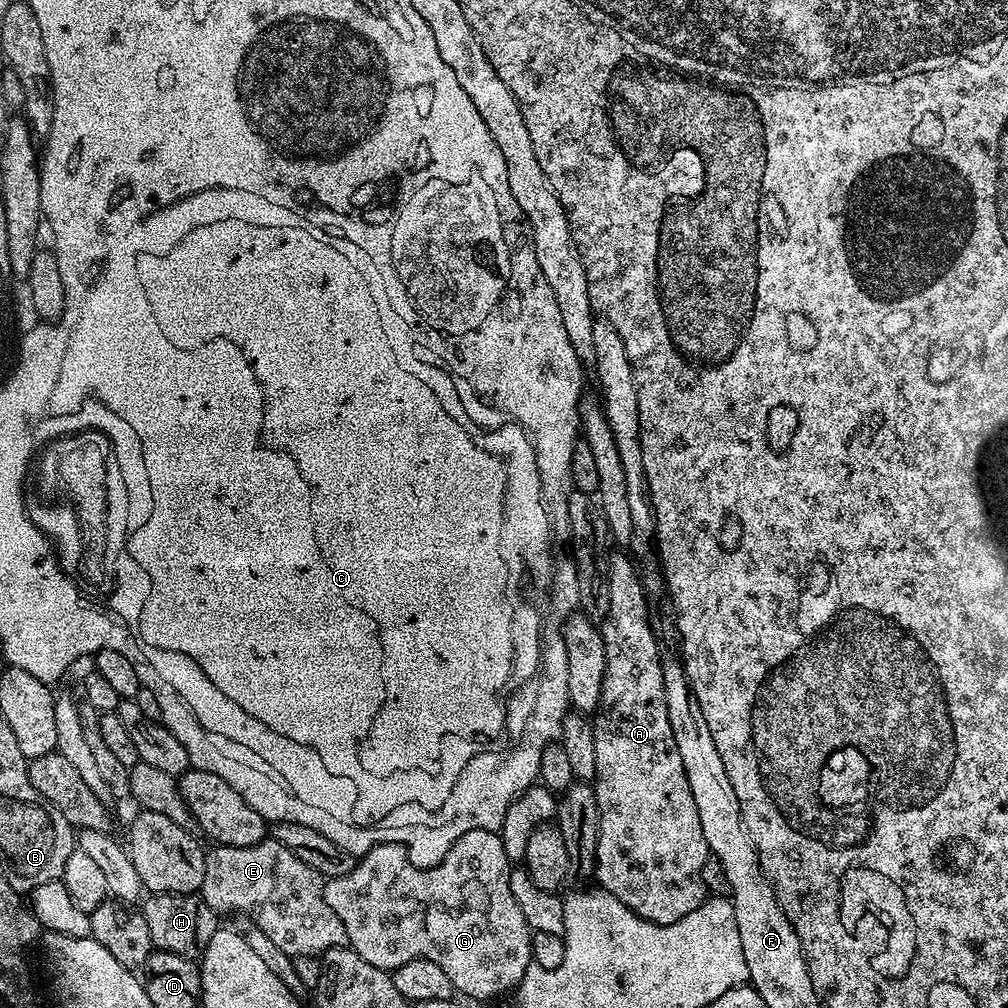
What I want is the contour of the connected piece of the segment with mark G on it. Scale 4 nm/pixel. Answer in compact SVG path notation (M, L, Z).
M479 828L478 830L470 830L466 834L462 834L462 838L458 838L452 843L446 858L442 858L442 862L438 862L432 868L419 868L418 865L412 864L408 857L408 850L403 844L373 843L369 848L371 849L368 853L365 851L357 859L356 864L350 870L350 874L333 876L324 885L326 906L330 906L330 910L334 910L334 914L338 914L338 919L341 920L342 926L346 926L347 947L355 950L362 958L366 958L366 962L370 962L370 966L378 966L385 970L401 968L403 964L411 960L435 962L436 965L442 966L442 970L446 970L446 974L450 974L450 982L453 989L461 997L469 996L472 1000L492 1000L495 996L502 995L503 992L509 991L508 993L511 993L519 985L522 974L526 974L528 967L533 964L533 931L528 927L526 918L522 918L522 910L518 910L518 902L514 902L514 894L510 894L512 868L510 867L506 850L502 846L502 838L499 832L491 832L490 830Z

